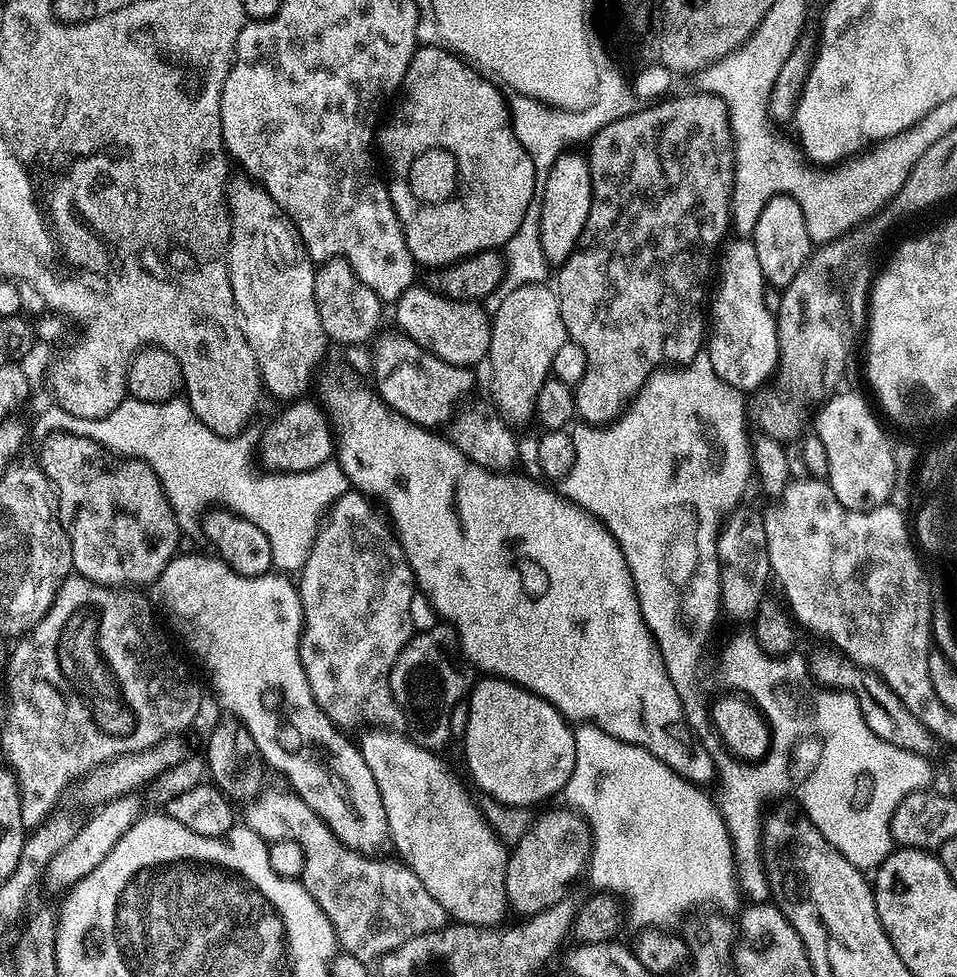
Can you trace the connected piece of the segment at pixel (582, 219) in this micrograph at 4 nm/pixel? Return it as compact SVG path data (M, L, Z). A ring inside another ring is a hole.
M566 150L550 166L548 176L538 192L538 203L542 206L540 215L540 241L549 265L559 266L570 258L582 238L582 226L586 226L586 214L590 214L592 183L588 157L580 150Z

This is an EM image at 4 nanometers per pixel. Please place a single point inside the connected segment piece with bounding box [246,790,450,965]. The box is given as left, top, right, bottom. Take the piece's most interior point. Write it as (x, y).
(374, 906)

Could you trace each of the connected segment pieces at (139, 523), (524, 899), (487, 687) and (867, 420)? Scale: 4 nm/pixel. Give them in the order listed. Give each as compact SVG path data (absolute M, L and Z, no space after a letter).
M58 432L45 442L39 467L56 493L56 511L70 538L75 575L117 590L140 590L155 582L177 555L182 533L158 474L146 462L121 458L85 436Z
M567 807L560 808L557 812L548 812L545 816L537 815L533 819L532 827L522 838L511 845L507 853L508 862L505 866L505 898L507 907L517 912L517 917L527 918L545 912L550 906L565 899L568 883L571 880L581 879L582 873L587 869L588 858L592 855L592 832L584 817L575 810Z
M488 676L480 678L473 683L470 689L468 702L468 721L466 730L462 737L464 743L464 760L468 763L468 772L472 775L472 780L481 788L485 797L492 797L498 803L508 804L510 807L520 807L531 809L532 804L540 804L543 800L548 800L552 795L563 793L566 785L570 782L570 774L574 774L574 758L576 757L576 733L573 725L564 719L564 715L558 711L550 702L546 702L541 696L534 695L533 692L527 692L522 686L511 684L509 680L502 680L499 676Z
M837 391L819 405L821 408L820 413L816 416L814 434L818 438L822 438L822 446L826 446L826 459L830 462L827 481L834 490L836 501L855 512L869 512L891 501L896 477L894 454L892 453L893 444L887 441L885 425L879 419L876 421L877 413L874 411L873 405L871 403L868 405L856 392L844 391Z

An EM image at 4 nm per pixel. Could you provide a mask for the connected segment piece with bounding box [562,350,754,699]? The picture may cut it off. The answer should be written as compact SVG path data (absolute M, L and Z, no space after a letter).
M701 350L687 366L679 367L677 370L661 370L653 373L651 379L644 384L644 389L637 394L619 420L607 426L591 426L580 422L571 429L574 438L574 470L570 470L570 474L566 474L566 478L562 481L562 495L565 500L591 513L619 542L631 572L632 582L635 584L644 621L652 632L652 637L656 639L656 645L659 646L662 654L662 662L670 674L670 682L674 682L674 690L678 690L679 699L684 697L684 692L688 692L688 668L698 666L705 659L704 647L707 646L708 639L711 638L712 631L716 628L716 619L722 616L720 603L722 565L716 556L716 538L721 523L728 513L743 501L740 499L743 498L744 491L748 488L748 479L753 479L754 476L752 446L750 435L748 436L748 424L744 421L744 400L746 400L745 393L730 386L722 378L718 378L718 374L712 369L707 351Z

